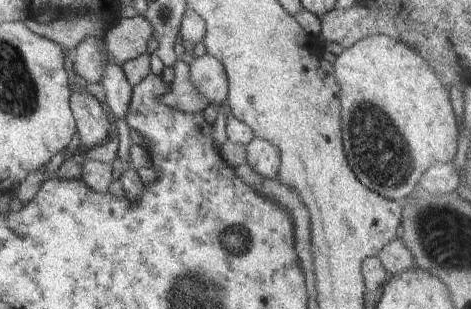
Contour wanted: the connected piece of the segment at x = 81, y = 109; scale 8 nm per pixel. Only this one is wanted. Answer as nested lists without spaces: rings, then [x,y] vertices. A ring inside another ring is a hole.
[[[72,92],[69,105],[81,140],[78,152],[84,154],[89,149],[106,143],[110,138],[111,126],[102,103],[90,93]]]

